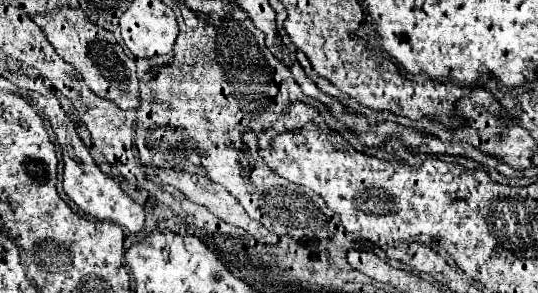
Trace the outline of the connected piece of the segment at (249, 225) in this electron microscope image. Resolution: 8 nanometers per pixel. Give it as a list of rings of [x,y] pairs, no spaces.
[[[167,169],[167,171],[157,171],[157,175],[161,177],[161,181],[163,183],[169,183],[169,185],[173,185],[175,189],[179,189],[189,201],[193,201],[193,203],[197,203],[197,205],[203,205],[203,207],[207,207],[213,215],[217,215],[219,219],[223,219],[225,223],[229,223],[229,225],[237,225],[237,227],[241,227],[241,229],[245,229],[245,231],[249,231],[259,243],[265,243],[265,245],[275,245],[275,243],[279,243],[279,235],[277,233],[273,233],[273,231],[269,231],[267,227],[263,227],[259,221],[255,221],[255,219],[251,219],[247,213],[245,213],[245,209],[241,207],[241,203],[227,191],[227,189],[223,189],[223,187],[219,187],[219,185],[215,185],[215,183],[211,183],[207,177],[199,177],[199,175],[189,175],[189,173],[185,173],[185,171],[173,171],[173,169]]]

